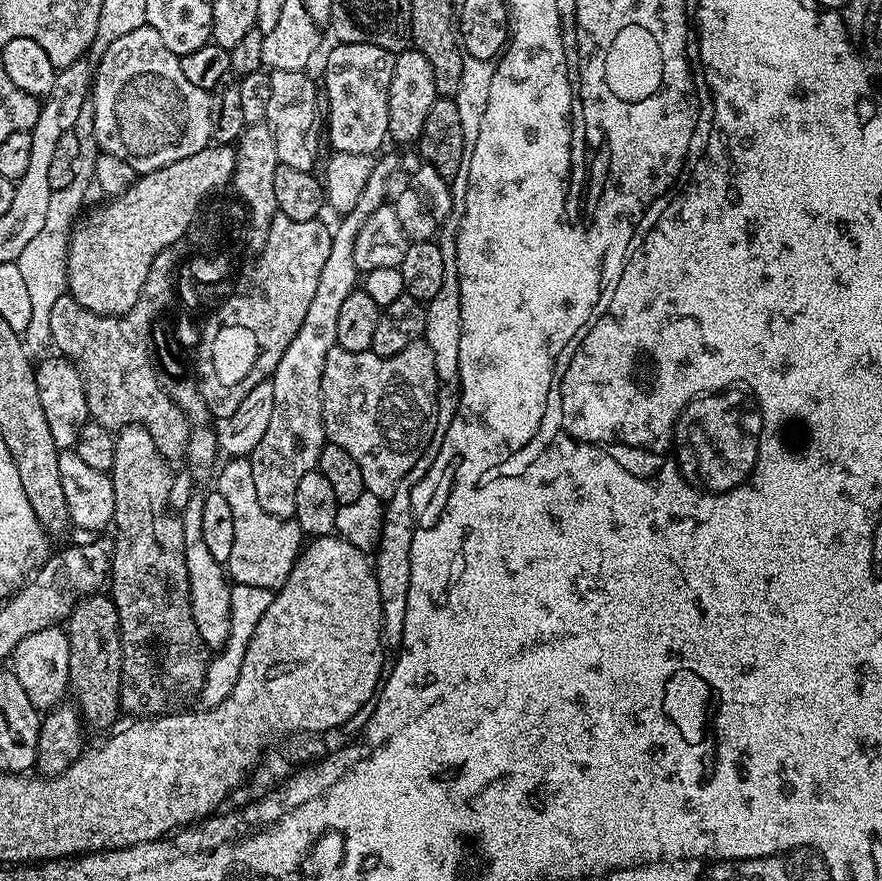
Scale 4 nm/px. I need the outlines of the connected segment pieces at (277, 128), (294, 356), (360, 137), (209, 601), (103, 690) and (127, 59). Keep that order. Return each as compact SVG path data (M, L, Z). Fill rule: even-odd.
M278 70L277 72L272 72L270 78L272 81L268 84L268 117L266 117L266 123L269 128L272 129L274 134L274 146L278 146L278 158L281 164L286 166L294 166L294 170L302 170L303 172L312 172L315 169L316 155L320 152L320 140L322 144L322 104L316 101L316 88L318 92L318 84L308 77L309 73L307 71L295 72L294 70Z
M399 155L383 156L373 163L370 178L366 178L366 190L362 190L362 198L358 198L358 206L339 217L340 225L335 225L330 255L322 265L322 278L318 278L318 291L310 301L306 322L302 322L302 330L298 330L294 342L286 346L282 362L278 362L270 377L274 386L274 414L270 414L270 426L266 426L266 434L262 434L262 442L258 442L250 461L257 500L266 514L279 520L295 517L294 493L298 491L298 482L302 474L316 468L320 451L326 443L322 414L322 370L326 366L326 354L337 347L338 310L342 310L342 302L346 302L346 298L350 298L350 294L358 288L354 238L358 238L362 222L366 222L366 218L370 218L378 206L386 203L388 181L400 165Z
M341 44L335 45L336 49L328 56L328 61L324 64L324 84L322 80L322 88L328 91L328 104L326 100L326 140L333 144L336 152L345 152L346 154L366 154L372 156L379 153L383 146L384 140L389 139L388 135L388 119L390 118L390 78L394 74L394 56L393 53L382 50L378 46L370 46L369 44Z
M194 494L188 499L187 505L181 511L180 519L183 522L183 541L186 549L186 570L190 578L191 613L194 624L198 628L205 645L210 650L219 650L224 647L230 634L230 596L231 583L227 578L225 567L220 565L216 558L211 557L206 542L203 541L202 504L204 496Z
M95 594L78 600L66 619L66 631L68 633L68 645L70 646L70 670L68 671L68 683L71 695L76 695L74 704L79 709L83 723L90 729L111 729L116 716L120 711L120 671L122 670L122 646L120 645L120 623L118 622L118 610L114 606L111 595Z
M153 28L130 30L111 43L95 65L90 99L94 102L94 134L99 151L126 161L133 173L162 170L162 166L182 162L182 158L190 158L209 147L212 140L213 97L187 80L186 74L182 74L180 57L166 50L166 42Z

